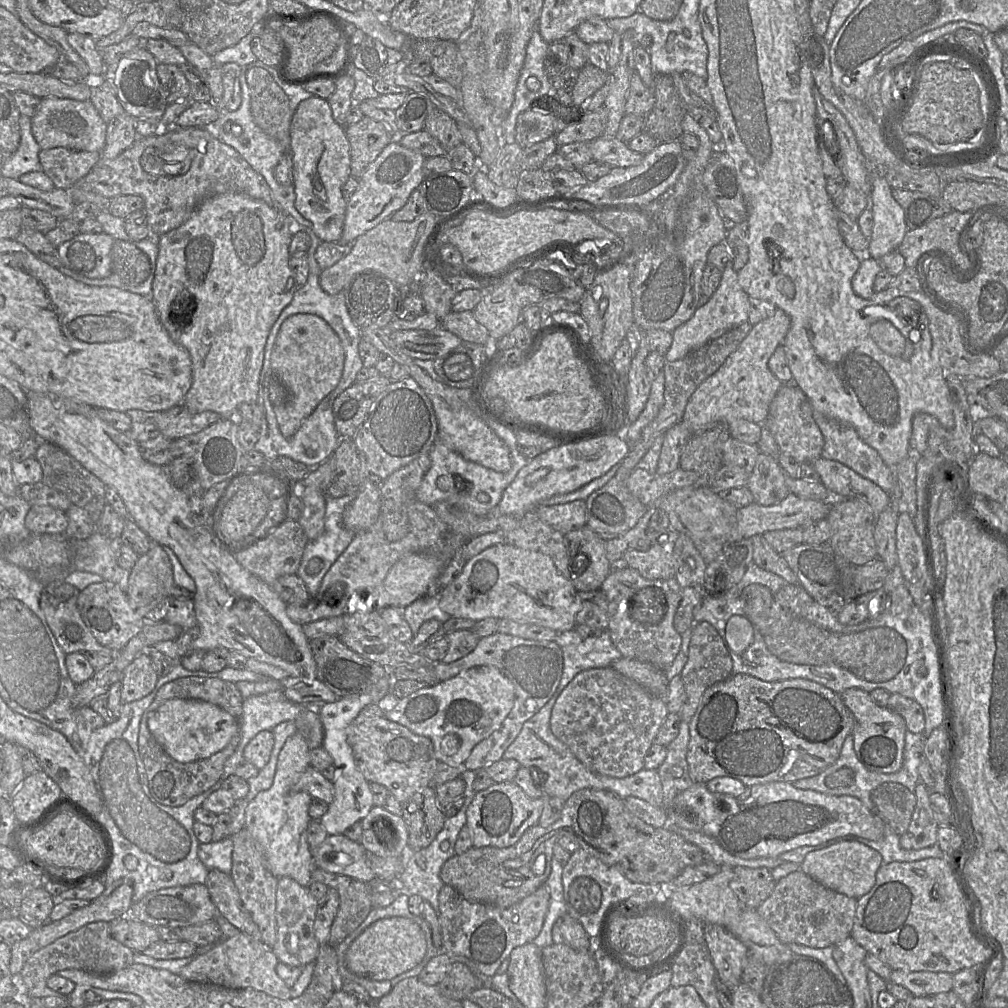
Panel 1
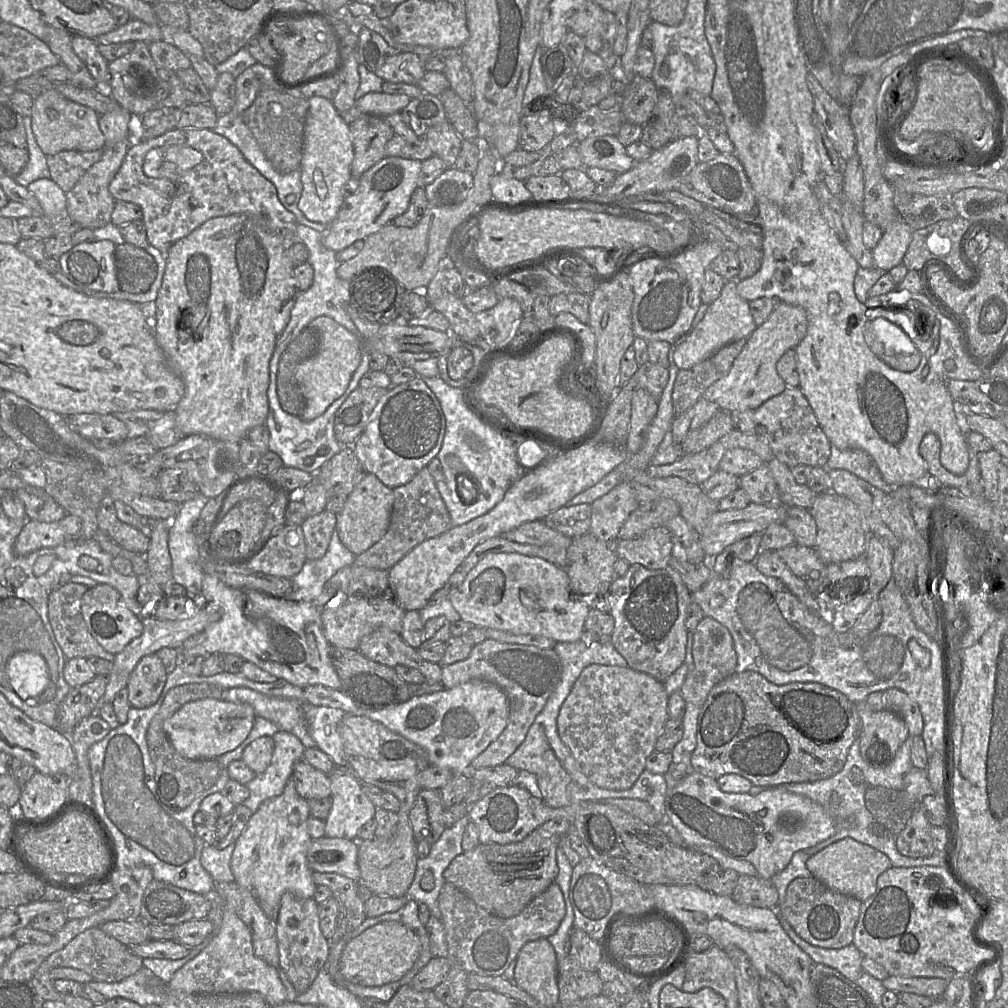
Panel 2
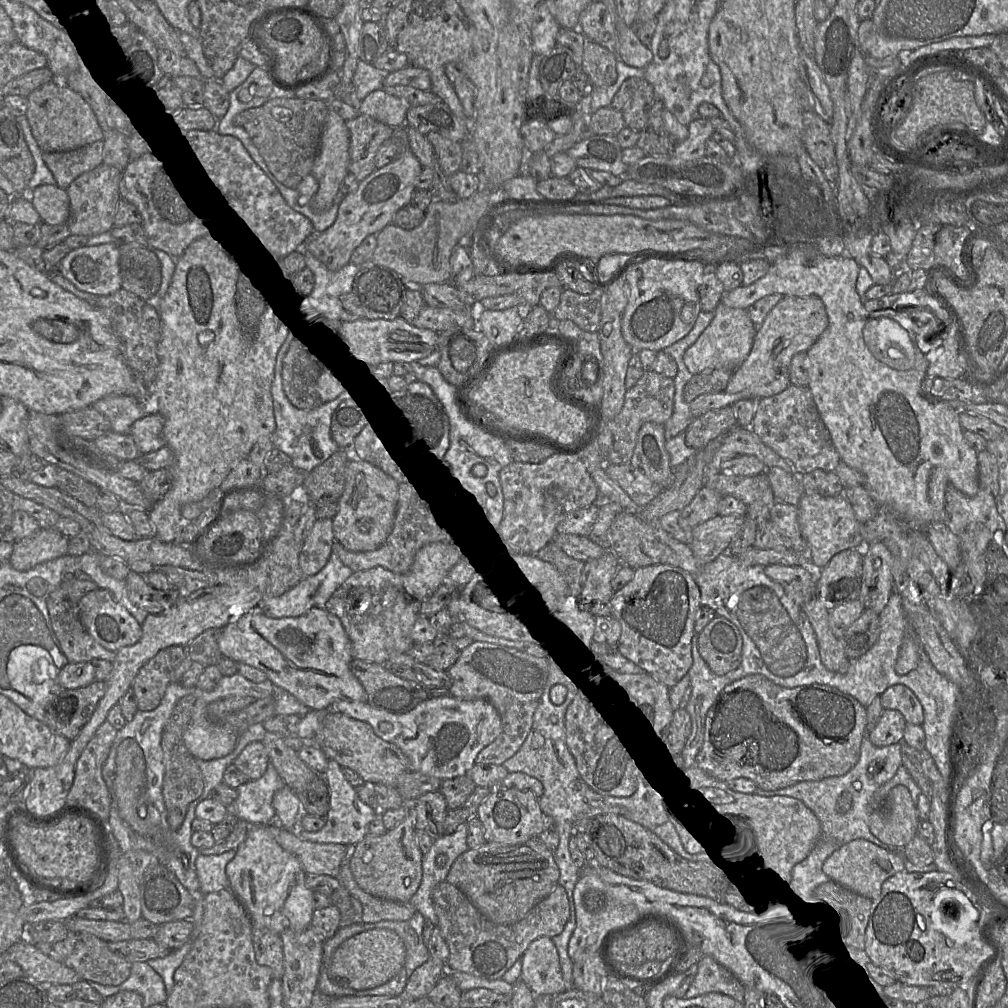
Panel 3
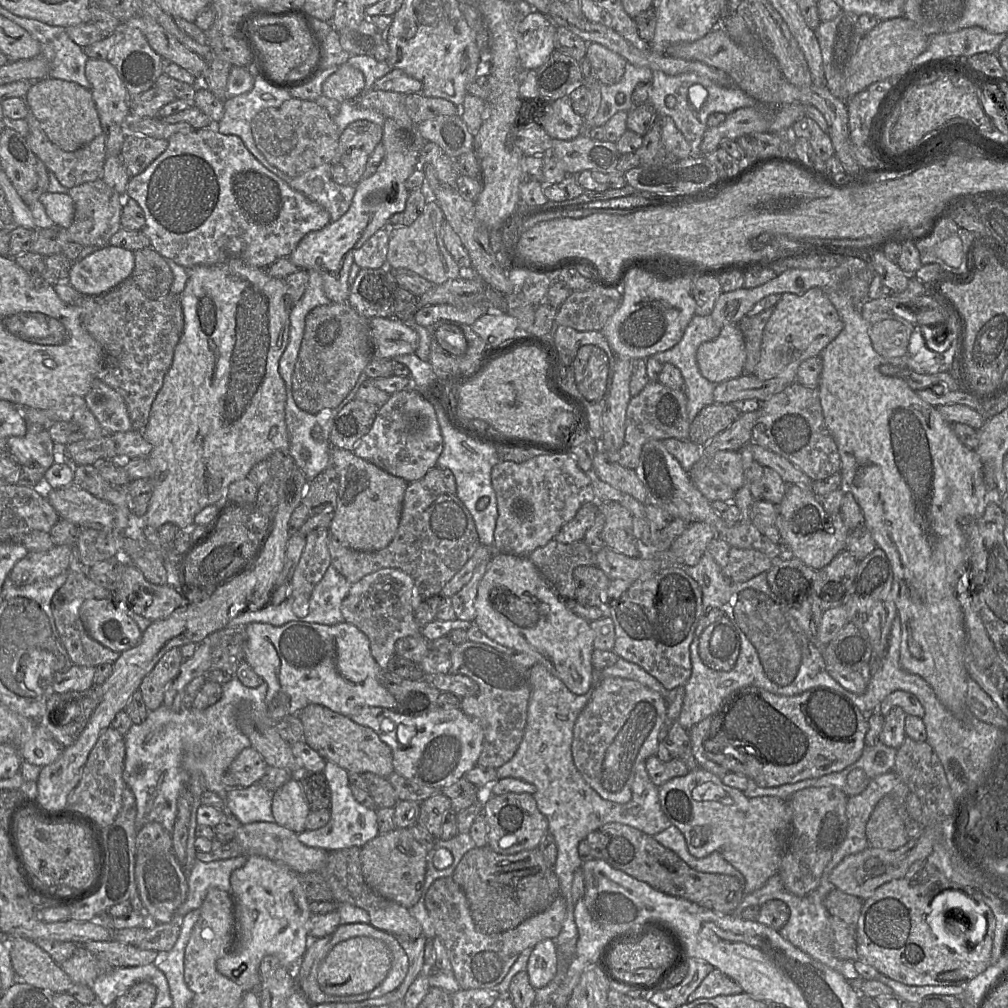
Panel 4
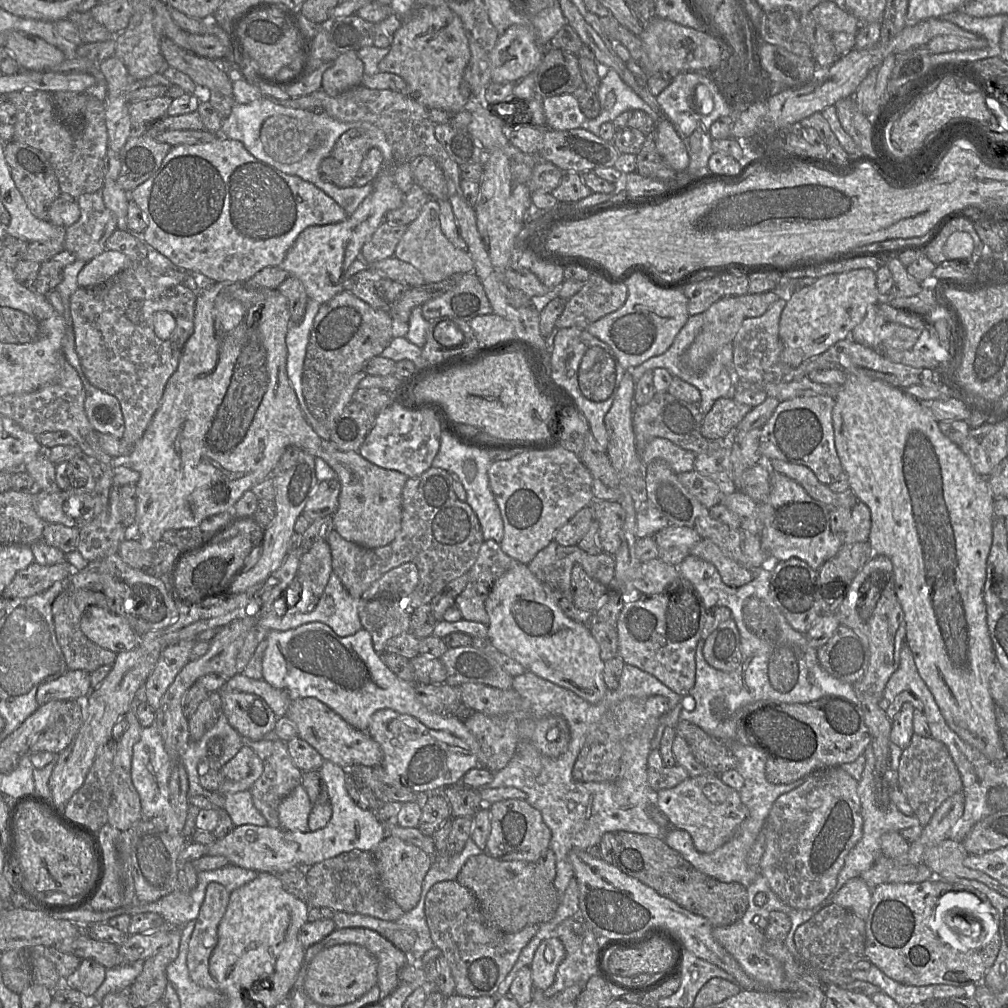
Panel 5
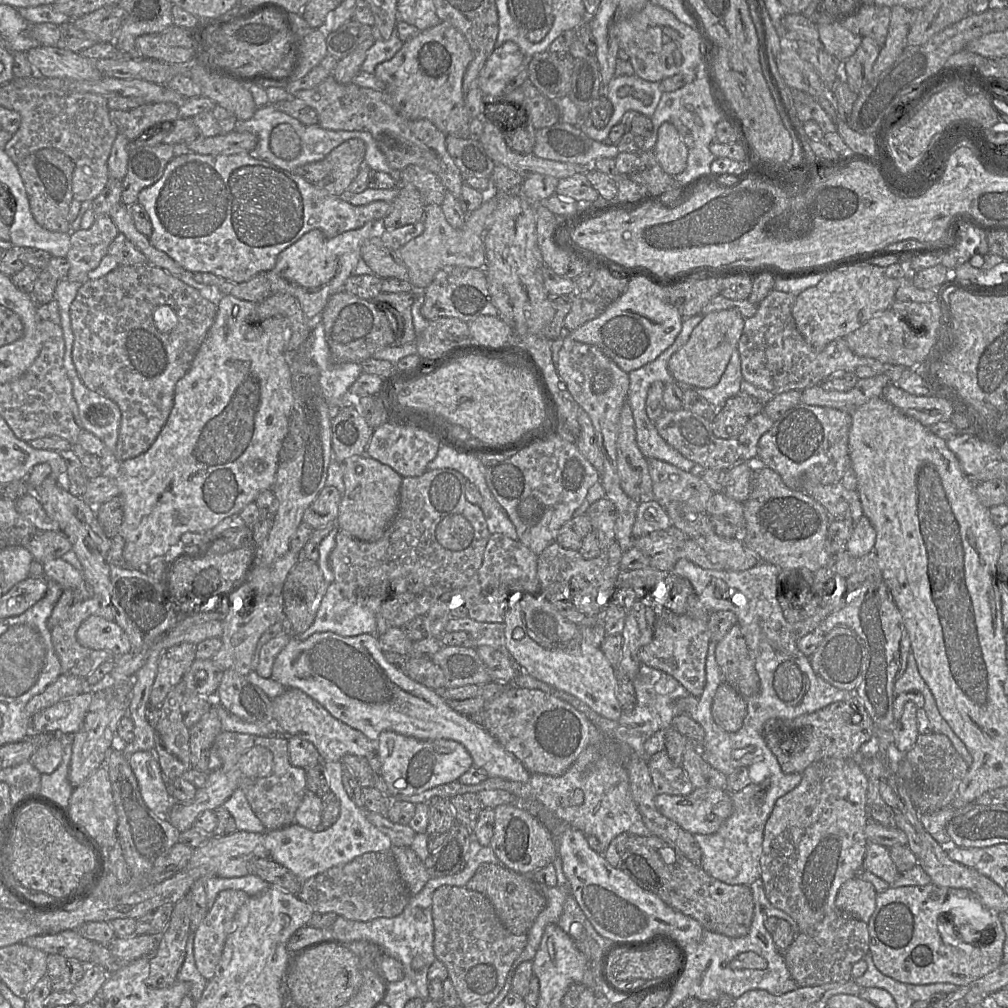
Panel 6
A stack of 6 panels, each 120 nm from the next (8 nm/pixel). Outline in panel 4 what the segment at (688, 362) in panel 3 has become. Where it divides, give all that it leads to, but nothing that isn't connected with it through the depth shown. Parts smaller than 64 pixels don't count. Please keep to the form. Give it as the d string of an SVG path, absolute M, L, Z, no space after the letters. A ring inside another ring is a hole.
M740 325L722 327L716 339L698 347L696 359L702 376L715 384L745 373L746 346Z

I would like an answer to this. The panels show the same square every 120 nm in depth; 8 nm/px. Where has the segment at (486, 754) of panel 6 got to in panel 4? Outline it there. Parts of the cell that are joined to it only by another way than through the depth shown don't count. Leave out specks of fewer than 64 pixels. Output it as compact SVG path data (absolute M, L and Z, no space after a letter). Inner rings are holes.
M298 620L273 626L253 622L246 625L245 629L248 644L244 661L268 685L265 703L273 721L278 722L287 716L297 715L310 704L321 705L347 717L353 710L366 706L396 710L395 698L380 683L382 669L371 654L369 639L353 624L342 622L324 625Z

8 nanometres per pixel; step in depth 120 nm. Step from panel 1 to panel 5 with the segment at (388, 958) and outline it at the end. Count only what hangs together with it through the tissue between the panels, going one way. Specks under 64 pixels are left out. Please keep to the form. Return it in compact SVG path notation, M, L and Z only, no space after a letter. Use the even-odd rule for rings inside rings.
M335 945L319 952L308 965L304 981L306 995L323 1006L341 1006L356 1001L377 984L377 960L364 947Z

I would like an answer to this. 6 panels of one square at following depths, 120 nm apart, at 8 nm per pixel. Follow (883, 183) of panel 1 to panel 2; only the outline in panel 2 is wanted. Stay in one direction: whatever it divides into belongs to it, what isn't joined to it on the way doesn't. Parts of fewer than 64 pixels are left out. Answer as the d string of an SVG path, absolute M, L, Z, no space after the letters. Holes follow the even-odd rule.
M898 218L891 222L872 250L875 267L887 273L890 269L902 263L911 239L912 230L905 221Z

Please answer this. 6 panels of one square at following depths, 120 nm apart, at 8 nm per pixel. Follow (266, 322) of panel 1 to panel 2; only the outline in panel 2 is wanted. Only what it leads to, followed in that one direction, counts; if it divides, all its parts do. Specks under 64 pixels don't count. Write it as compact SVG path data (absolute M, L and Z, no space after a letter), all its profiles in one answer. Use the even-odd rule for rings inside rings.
M233 214L207 220L186 237L175 242L167 251L166 268L155 303L156 341L171 369L182 379L185 392L175 408L176 425L181 436L204 435L213 439L240 443L254 427L266 425L269 404L269 363L276 341L290 319L290 313L300 293L293 274L293 264L287 255L287 241L281 235L267 229L264 220L250 214Z

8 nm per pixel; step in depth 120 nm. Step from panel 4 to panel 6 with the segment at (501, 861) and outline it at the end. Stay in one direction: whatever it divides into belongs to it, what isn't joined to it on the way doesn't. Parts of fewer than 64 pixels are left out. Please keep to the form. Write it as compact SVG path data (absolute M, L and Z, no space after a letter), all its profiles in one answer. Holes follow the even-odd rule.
M482 863L465 886L484 895L493 905L504 927L514 935L527 934L547 901L531 875L514 872L502 864Z

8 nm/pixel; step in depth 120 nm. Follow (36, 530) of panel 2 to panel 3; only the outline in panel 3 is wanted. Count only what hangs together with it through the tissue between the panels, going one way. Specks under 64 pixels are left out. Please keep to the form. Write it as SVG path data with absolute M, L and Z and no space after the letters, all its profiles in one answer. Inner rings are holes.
M40 529L37 533L13 543L9 561L18 571L27 571L37 564L64 556L69 547L69 539L55 529Z

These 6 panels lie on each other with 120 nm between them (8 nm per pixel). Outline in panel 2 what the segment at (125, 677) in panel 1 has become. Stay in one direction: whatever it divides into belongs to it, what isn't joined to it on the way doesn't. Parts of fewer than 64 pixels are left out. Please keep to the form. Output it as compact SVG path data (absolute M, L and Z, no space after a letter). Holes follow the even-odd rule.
M156 653L140 659L128 683L128 699L132 707L147 708L159 699L167 680L167 672Z

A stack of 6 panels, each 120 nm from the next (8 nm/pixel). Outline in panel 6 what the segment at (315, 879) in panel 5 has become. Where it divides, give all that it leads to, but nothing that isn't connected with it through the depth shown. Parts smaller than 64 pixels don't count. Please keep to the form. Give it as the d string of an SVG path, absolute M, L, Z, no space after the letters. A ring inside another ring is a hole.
M368 852L352 861L334 866L303 882L297 895L315 913L335 913L345 919L366 922L396 917L412 897L400 877L393 853Z

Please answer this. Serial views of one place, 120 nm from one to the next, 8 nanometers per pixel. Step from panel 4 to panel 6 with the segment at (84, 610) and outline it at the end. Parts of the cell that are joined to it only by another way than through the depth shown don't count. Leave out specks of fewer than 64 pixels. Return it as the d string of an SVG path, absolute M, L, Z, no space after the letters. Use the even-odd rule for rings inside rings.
M89 616L80 625L76 633L77 641L93 650L106 650L115 657L132 651L126 632L115 622L100 616Z

